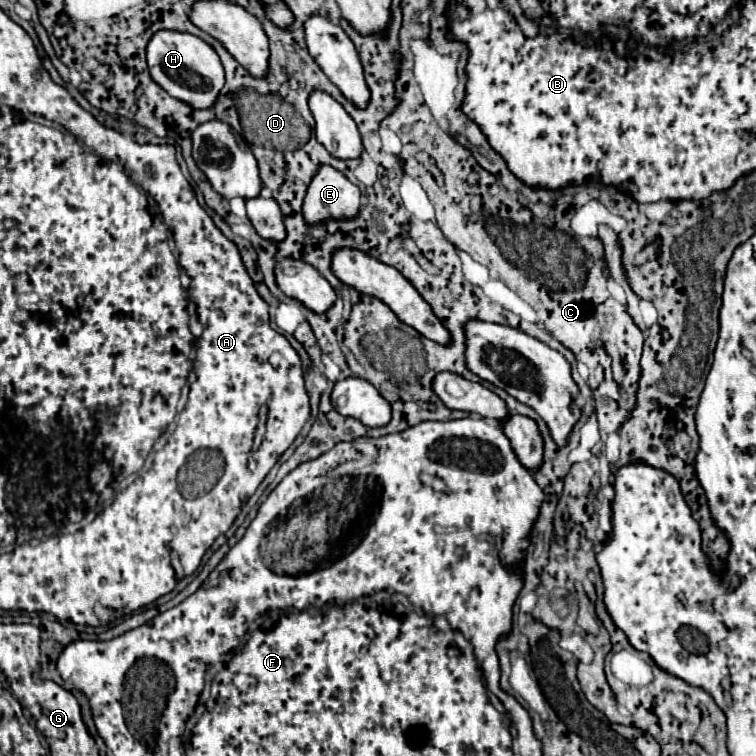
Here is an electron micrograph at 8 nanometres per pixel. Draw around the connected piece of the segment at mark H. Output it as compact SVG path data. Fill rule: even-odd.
M169 29L157 31L147 45L147 65L151 79L161 89L165 89L171 97L189 103L191 107L197 109L211 107L225 83L223 67L215 49L191 33L169 31Z

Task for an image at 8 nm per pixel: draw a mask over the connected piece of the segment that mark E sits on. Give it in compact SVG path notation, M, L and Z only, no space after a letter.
M319 165L307 187L303 217L307 223L321 223L331 217L355 217L361 207L359 197L359 187L353 185L341 171L331 165Z

